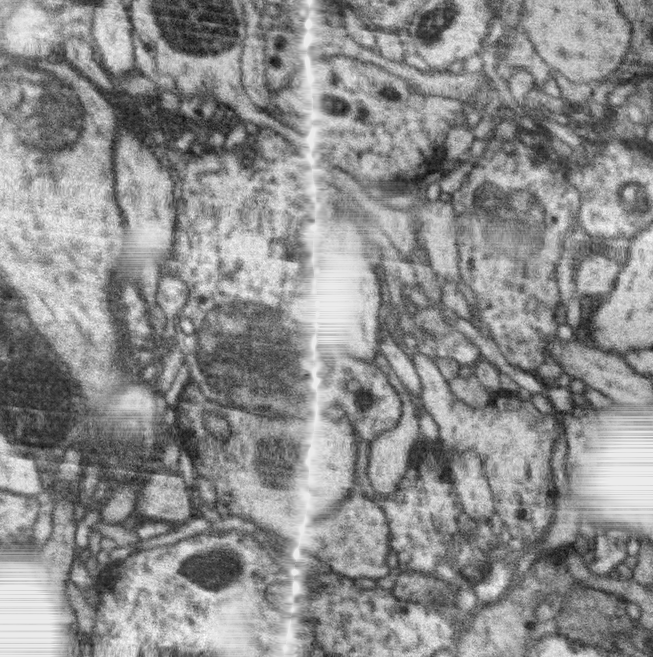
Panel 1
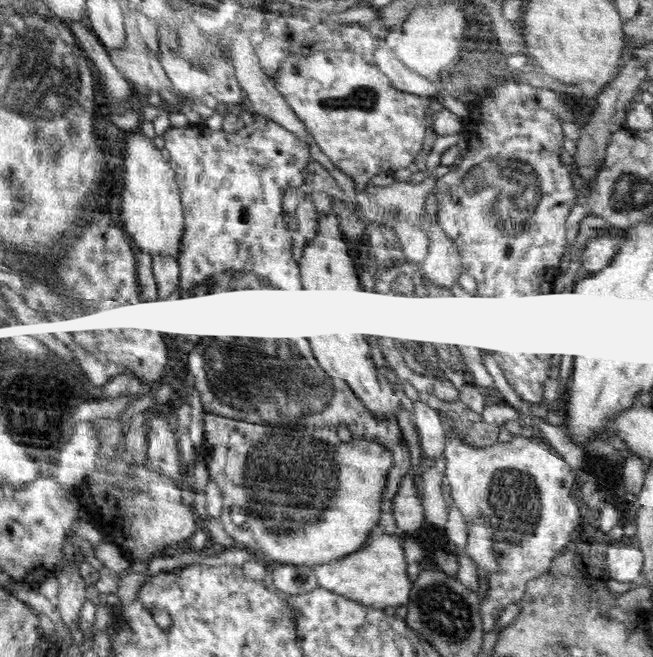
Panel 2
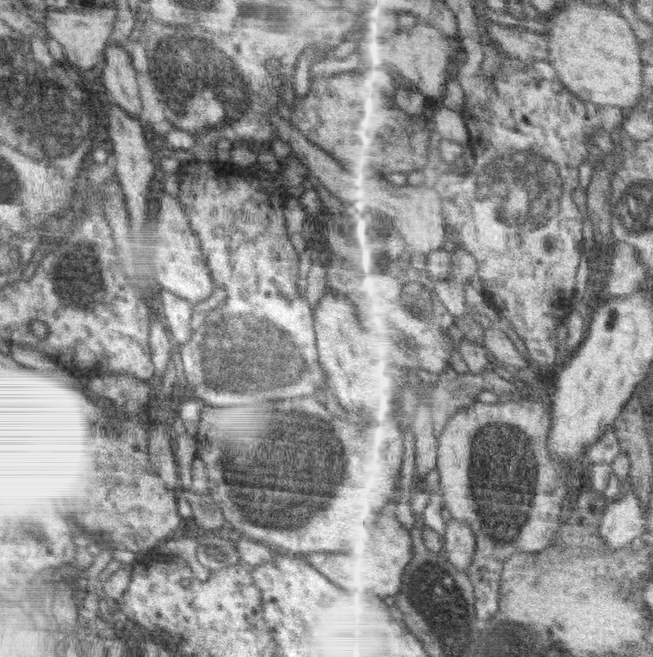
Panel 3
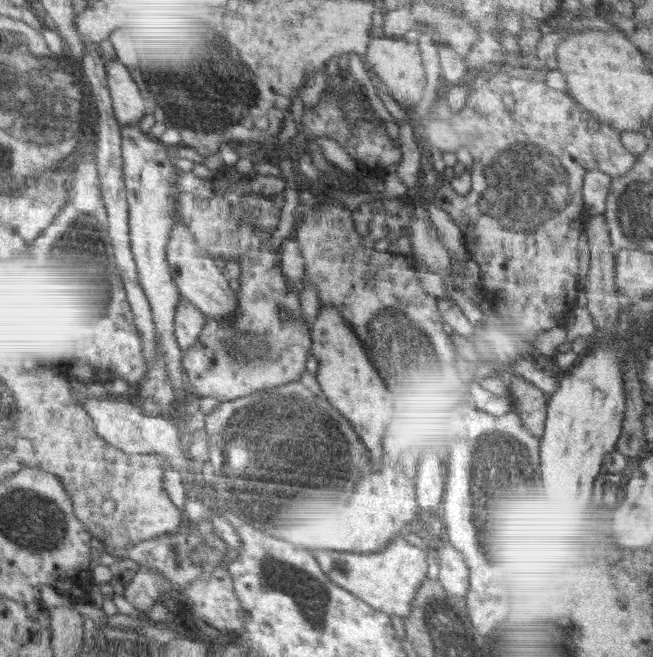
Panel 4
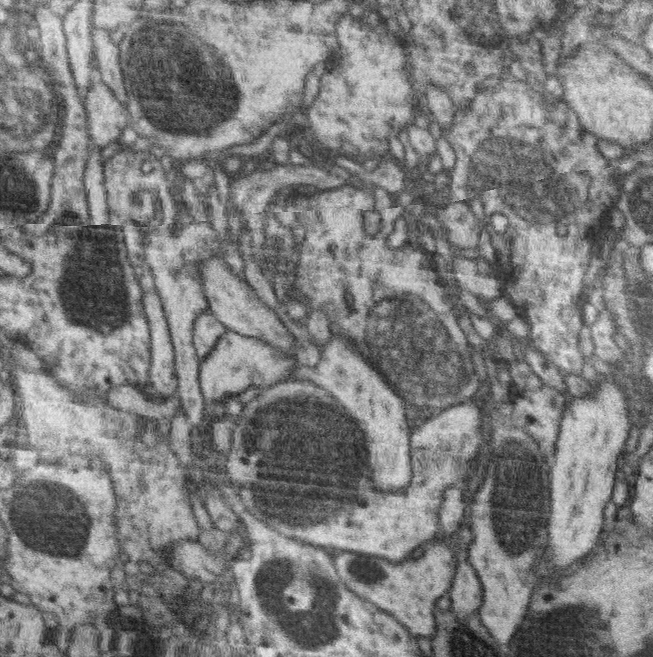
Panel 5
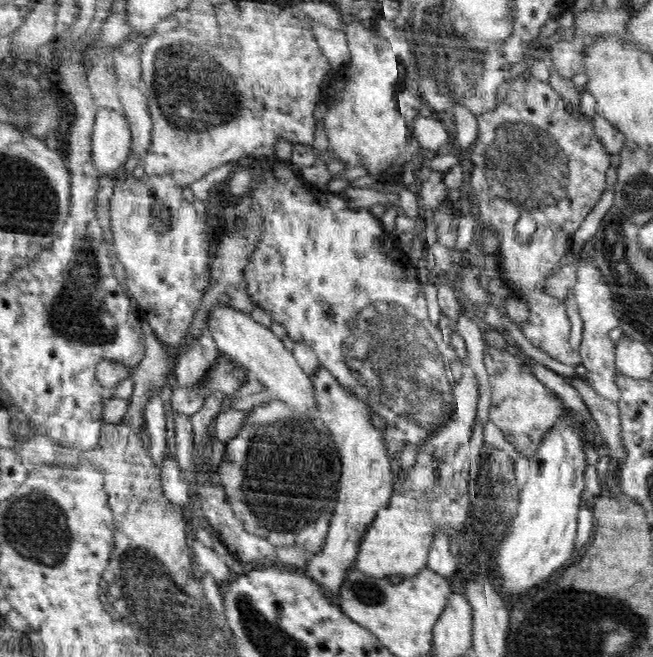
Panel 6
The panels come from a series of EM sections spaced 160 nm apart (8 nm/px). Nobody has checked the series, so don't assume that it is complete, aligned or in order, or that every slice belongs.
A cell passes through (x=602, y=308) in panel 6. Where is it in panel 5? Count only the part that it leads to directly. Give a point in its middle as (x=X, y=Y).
(x=603, y=331)

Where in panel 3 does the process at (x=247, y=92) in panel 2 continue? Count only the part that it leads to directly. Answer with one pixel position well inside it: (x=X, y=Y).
(x=415, y=212)

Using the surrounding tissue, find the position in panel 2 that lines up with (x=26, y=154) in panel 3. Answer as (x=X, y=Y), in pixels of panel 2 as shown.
(x=15, y=115)

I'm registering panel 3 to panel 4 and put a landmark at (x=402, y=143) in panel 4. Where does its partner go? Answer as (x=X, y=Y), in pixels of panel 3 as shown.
(x=402, y=136)

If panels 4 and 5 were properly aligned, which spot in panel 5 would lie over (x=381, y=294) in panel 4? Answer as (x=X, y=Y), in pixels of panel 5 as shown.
(x=397, y=292)

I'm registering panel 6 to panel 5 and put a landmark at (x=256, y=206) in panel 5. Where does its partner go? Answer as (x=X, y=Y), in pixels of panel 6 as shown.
(x=273, y=215)

